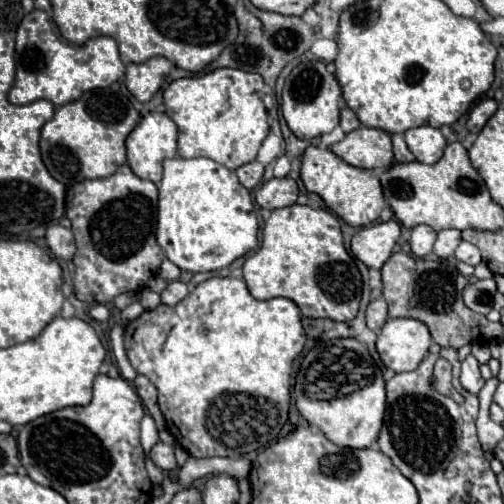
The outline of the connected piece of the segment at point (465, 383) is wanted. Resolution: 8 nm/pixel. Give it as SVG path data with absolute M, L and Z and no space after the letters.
M469 354L463 362L461 362L461 386L473 394L477 394L481 390L481 386L485 384L483 376L479 374L479 362L475 360L473 354Z

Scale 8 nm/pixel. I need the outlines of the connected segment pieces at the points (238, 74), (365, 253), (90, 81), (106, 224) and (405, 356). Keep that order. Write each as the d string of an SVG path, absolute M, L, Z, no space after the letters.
M217 68L207 74L173 80L163 90L163 104L165 114L179 128L179 156L205 156L227 166L229 170L253 162L261 142L269 134L263 96L263 78L257 72L243 72L237 68Z
M397 220L377 222L361 228L351 238L351 254L359 258L367 268L381 268L393 252L393 246L401 234Z
M33 10L23 16L17 28L15 62L15 84L7 94L11 104L51 100L55 106L63 106L77 100L83 92L111 86L125 74L125 64L119 58L117 42L111 36L95 36L85 44L61 42L53 30L49 14L43 10Z
M123 164L115 174L99 180L85 180L69 188L67 192L67 218L71 220L71 230L75 234L77 252L75 262L75 296L89 304L107 304L123 292L137 292L145 282L157 274L163 252L155 242L157 228L157 186L149 180L137 178L127 164Z
M389 318L377 338L377 352L387 368L407 372L419 366L431 342L431 334L423 322L413 318Z

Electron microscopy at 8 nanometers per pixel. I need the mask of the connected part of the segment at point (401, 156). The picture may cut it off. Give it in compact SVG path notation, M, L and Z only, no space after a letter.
M391 134L391 142L393 142L393 154L395 154L395 162L411 162L415 160L413 154L409 152L403 136L399 134Z

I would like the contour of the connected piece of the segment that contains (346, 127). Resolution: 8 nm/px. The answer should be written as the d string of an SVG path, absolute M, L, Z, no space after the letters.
M345 106L345 108L341 110L341 122L339 122L339 126L343 128L343 132L351 132L351 130L359 128L359 126L361 126L361 122L357 120L355 112L353 112L353 110L349 110L349 108Z

